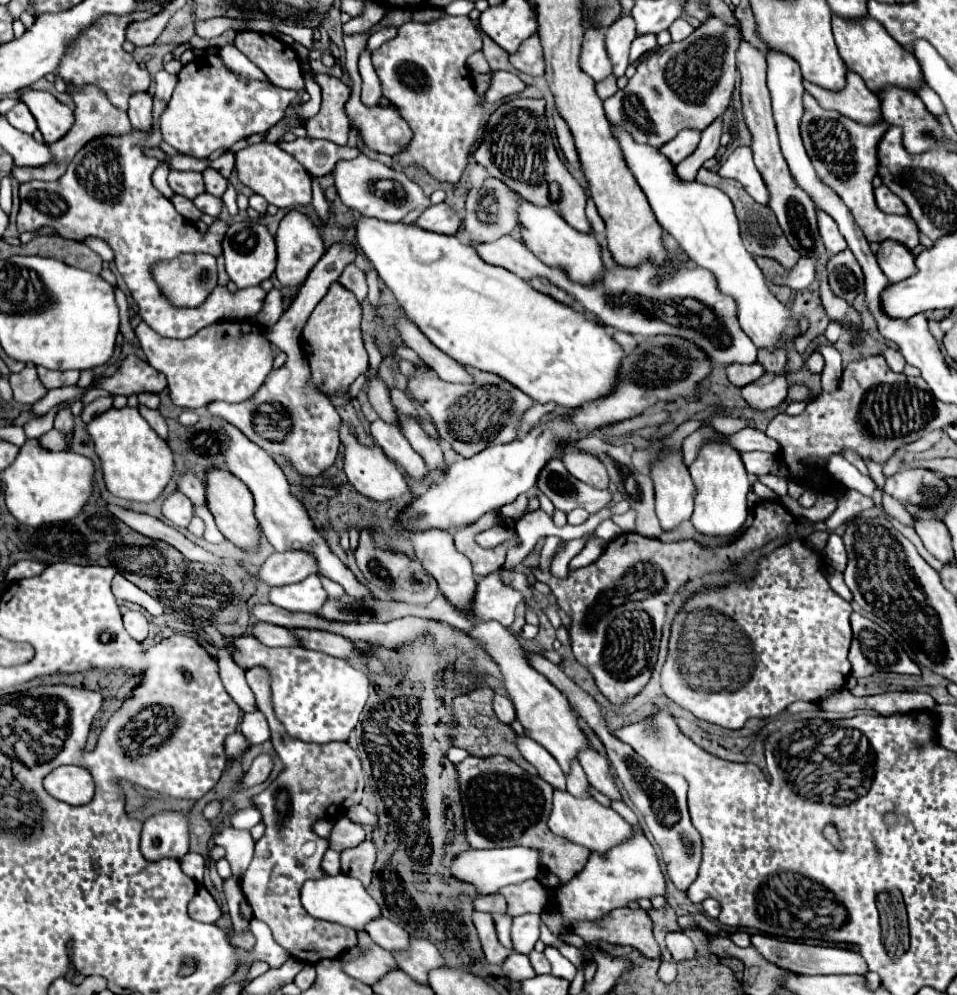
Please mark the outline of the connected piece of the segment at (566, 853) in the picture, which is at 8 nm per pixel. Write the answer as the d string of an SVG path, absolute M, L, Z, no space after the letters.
M468 756L456 764L456 772L466 820L464 834L472 848L502 848L522 844L540 850L540 866L544 872L558 876L558 886L570 882L584 868L590 850L552 834L546 826L554 792L548 782L538 776L530 776L504 756Z

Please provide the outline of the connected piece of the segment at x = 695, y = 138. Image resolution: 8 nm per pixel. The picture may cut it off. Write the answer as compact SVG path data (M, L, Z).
M682 130L672 142L668 142L668 144L664 144L660 148L660 154L664 154L676 166L684 158L688 158L688 154L692 154L692 150L696 150L698 142L700 142L700 132L696 132L696 130Z

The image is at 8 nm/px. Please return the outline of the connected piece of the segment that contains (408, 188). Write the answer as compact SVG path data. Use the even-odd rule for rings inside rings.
M360 154L358 158L354 160L346 160L346 162L338 162L336 170L334 170L334 186L340 194L340 200L352 208L352 210L358 210L360 214L364 216L372 216L372 218L378 218L378 220L386 220L386 222L400 222L410 210L424 210L430 206L430 198L422 192L422 188L410 180L404 172L398 172L398 170L392 170L376 160L370 160L368 156ZM378 180L392 180L396 184L396 190L394 190L394 196L392 198L384 198L384 196L376 196L374 194L374 184Z

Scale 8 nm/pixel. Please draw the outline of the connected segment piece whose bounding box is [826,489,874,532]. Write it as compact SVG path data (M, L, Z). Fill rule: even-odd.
M848 489L845 494L838 498L836 512L826 520L826 526L830 532L834 532L840 524L852 520L860 512L872 508L874 502L856 490Z

